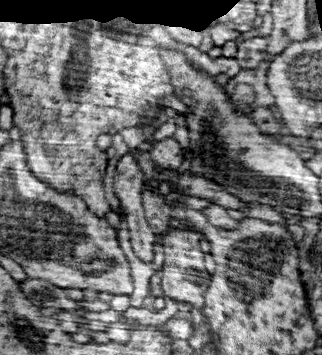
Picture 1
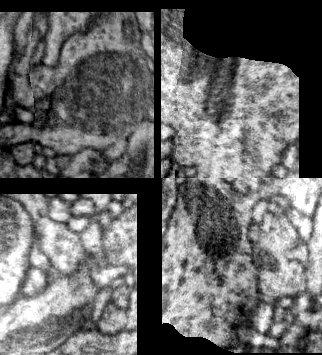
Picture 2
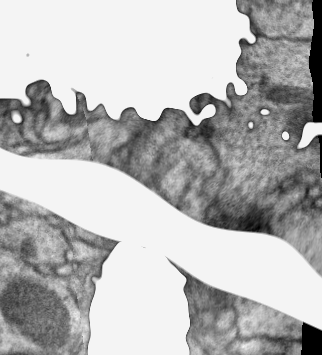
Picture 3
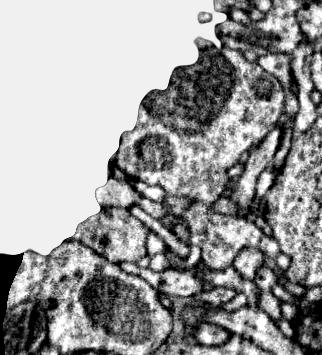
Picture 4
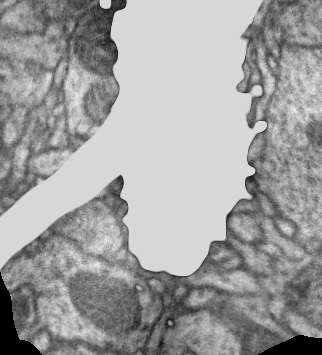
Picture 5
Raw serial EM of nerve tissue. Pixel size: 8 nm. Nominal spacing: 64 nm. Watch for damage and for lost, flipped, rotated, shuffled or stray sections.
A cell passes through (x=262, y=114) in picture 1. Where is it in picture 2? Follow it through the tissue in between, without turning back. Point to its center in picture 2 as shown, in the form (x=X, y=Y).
(x=33, y=281)

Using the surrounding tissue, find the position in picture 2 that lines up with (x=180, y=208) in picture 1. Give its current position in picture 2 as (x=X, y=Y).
(x=280, y=180)

